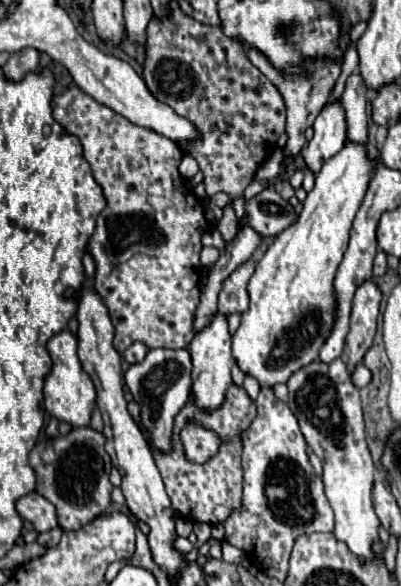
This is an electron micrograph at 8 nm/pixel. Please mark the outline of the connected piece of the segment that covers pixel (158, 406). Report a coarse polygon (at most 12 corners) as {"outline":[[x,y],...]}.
{"outline":[[188,348],[150,350],[126,386],[142,426],[170,448],[174,416],[192,384]]}

